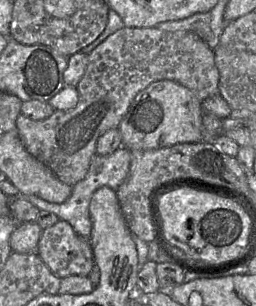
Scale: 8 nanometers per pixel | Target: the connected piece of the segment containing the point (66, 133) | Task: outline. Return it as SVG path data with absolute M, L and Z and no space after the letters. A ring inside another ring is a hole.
M123 27L95 47L88 54L88 65L76 88L78 104L68 110L55 110L43 120L32 120L22 113L16 119L16 129L25 149L37 160L45 164L63 183L75 185L86 176L91 159L96 154L98 138L110 129L119 127L136 95L151 83L172 80L194 93L203 102L219 93L220 73L215 63L214 49L211 49L193 32L169 32L158 27Z

